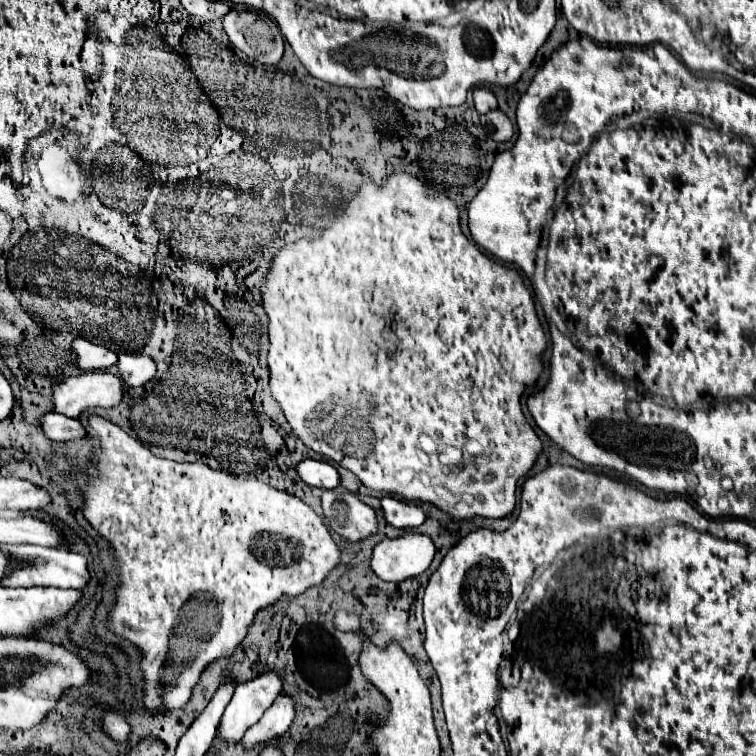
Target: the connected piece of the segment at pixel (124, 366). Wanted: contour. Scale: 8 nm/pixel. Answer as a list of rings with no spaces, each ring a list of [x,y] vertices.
[[[119,354],[115,366],[127,386],[143,386],[155,376],[155,362],[143,354]]]

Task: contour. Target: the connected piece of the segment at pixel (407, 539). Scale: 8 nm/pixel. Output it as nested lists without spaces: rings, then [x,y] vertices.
[[[409,532],[401,538],[383,540],[373,548],[371,570],[387,582],[413,578],[429,568],[435,546],[429,536]]]

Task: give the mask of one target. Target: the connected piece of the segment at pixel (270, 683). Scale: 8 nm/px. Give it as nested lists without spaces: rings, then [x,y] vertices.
[[[261,674],[251,682],[245,682],[235,688],[231,702],[225,708],[225,714],[217,728],[215,750],[221,746],[231,746],[241,742],[243,734],[261,720],[265,710],[281,692],[281,680],[277,674]]]

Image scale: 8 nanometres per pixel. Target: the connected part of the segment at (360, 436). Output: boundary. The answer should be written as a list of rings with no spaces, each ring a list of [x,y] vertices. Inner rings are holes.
[[[393,172],[383,184],[375,184],[372,180],[363,182],[349,200],[347,200],[347,192],[345,193],[345,202],[340,212],[338,207],[337,215],[329,213],[327,220],[321,222],[319,236],[289,242],[273,256],[271,268],[259,292],[261,292],[265,314],[269,318],[267,366],[269,366],[271,394],[277,400],[295,436],[309,450],[321,454],[325,460],[335,462],[341,468],[351,470],[361,480],[361,484],[367,486],[369,490],[387,492],[405,502],[433,504],[453,520],[473,520],[473,518],[495,520],[495,518],[507,518],[513,512],[517,480],[533,468],[543,448],[539,436],[523,416],[521,396],[527,388],[531,388],[539,380],[543,372],[543,354],[547,350],[547,338],[537,318],[533,296],[523,284],[521,274],[515,268],[493,262],[463,236],[459,226],[459,210],[447,194],[425,188],[421,180],[409,172]],[[389,312],[393,312],[395,316],[395,322],[391,326],[383,324],[383,320],[379,318],[379,314],[389,314]],[[387,330],[401,342],[395,358],[389,358],[387,352],[379,348],[379,342],[383,340],[383,334]],[[469,442],[475,442],[479,450],[485,450],[485,454],[463,452],[461,464],[443,466],[439,456],[447,446],[469,444]]]

